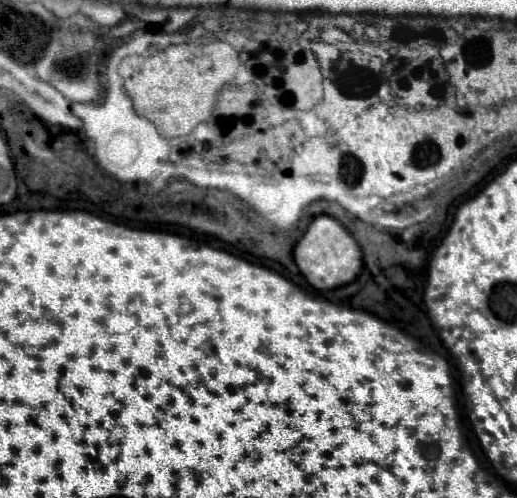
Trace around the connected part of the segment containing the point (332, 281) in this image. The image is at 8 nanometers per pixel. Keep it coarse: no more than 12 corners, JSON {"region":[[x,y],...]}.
{"region":[[317,215],[293,251],[311,287],[351,283],[363,265],[337,219]]}

